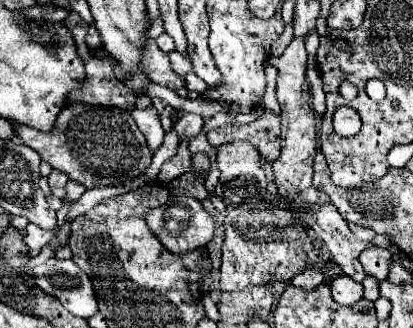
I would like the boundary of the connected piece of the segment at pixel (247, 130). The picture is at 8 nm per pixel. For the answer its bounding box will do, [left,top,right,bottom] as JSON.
[207,112,281,162]

